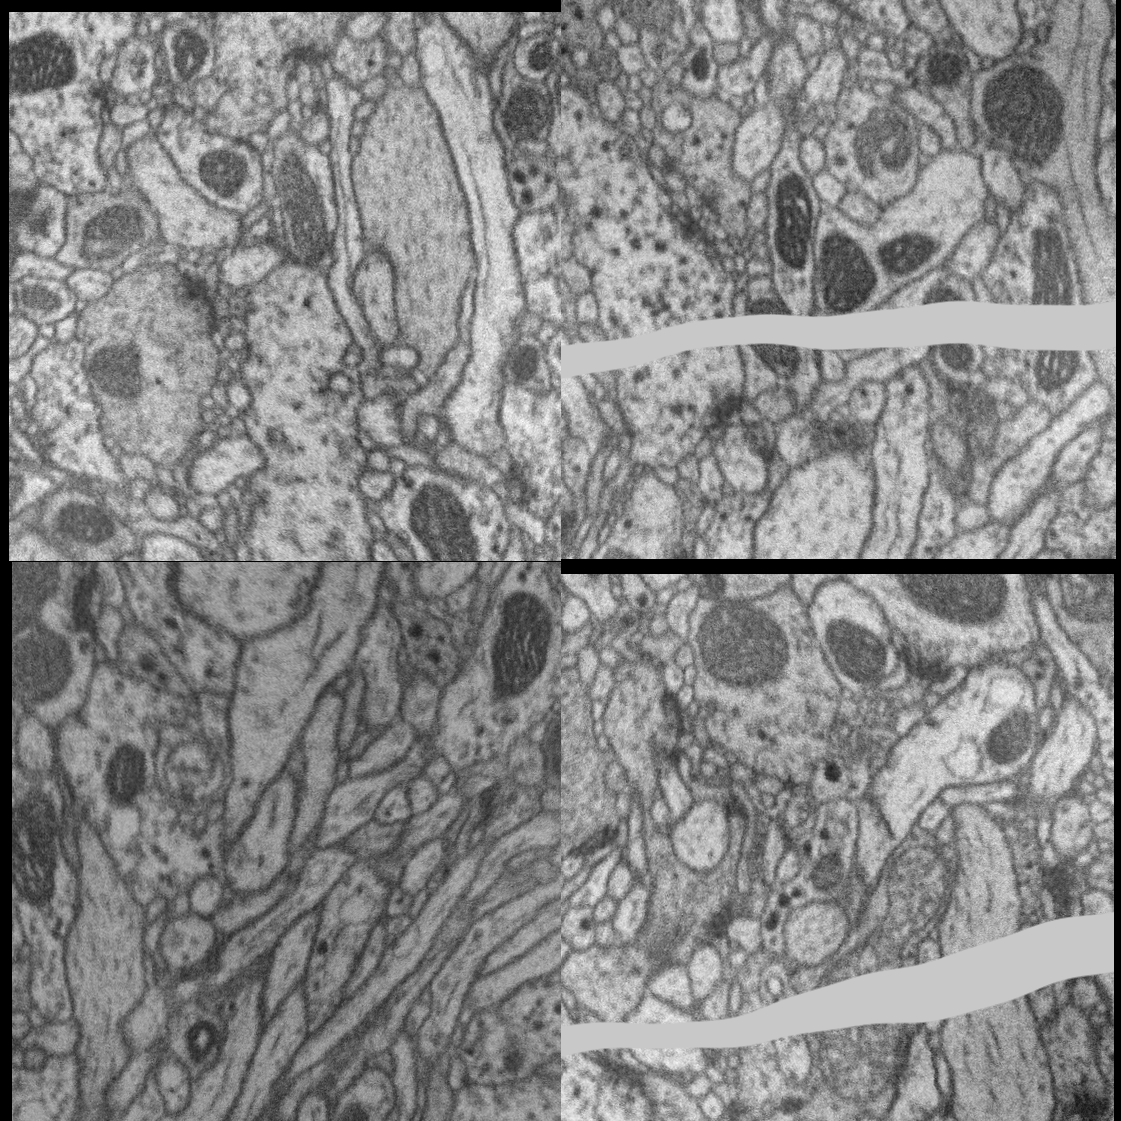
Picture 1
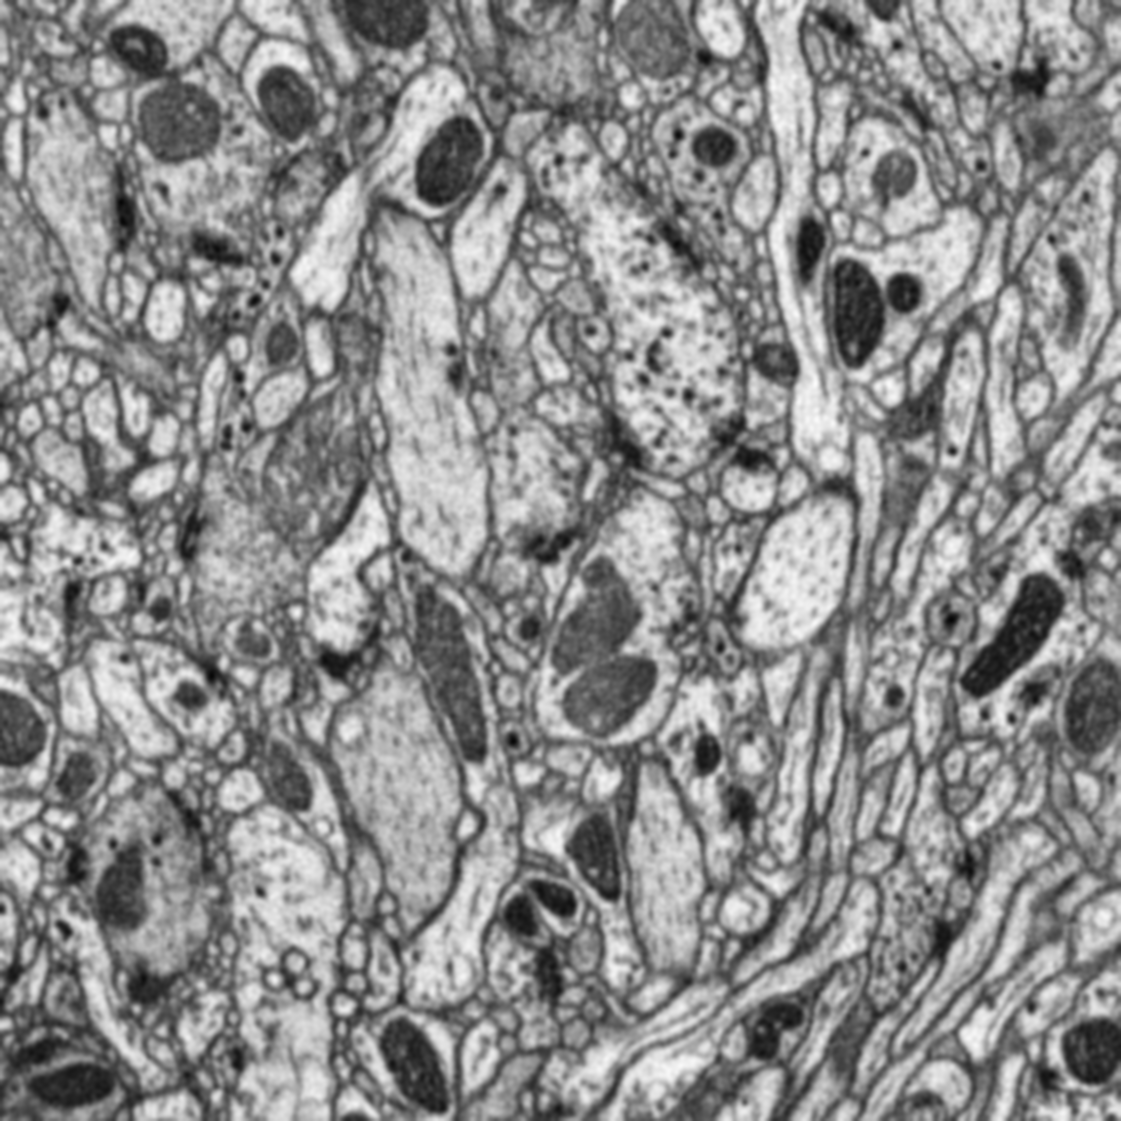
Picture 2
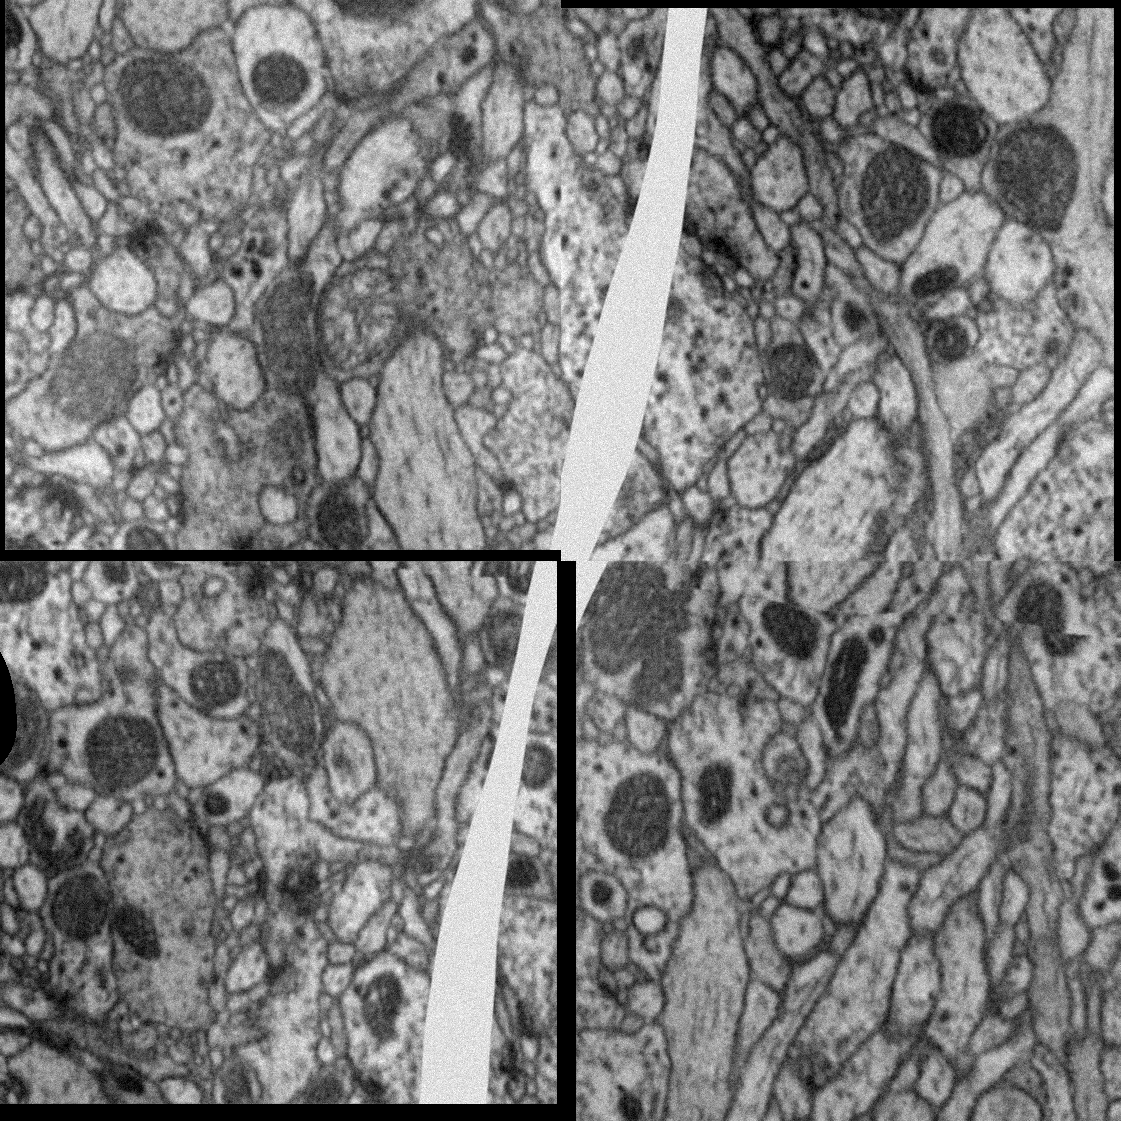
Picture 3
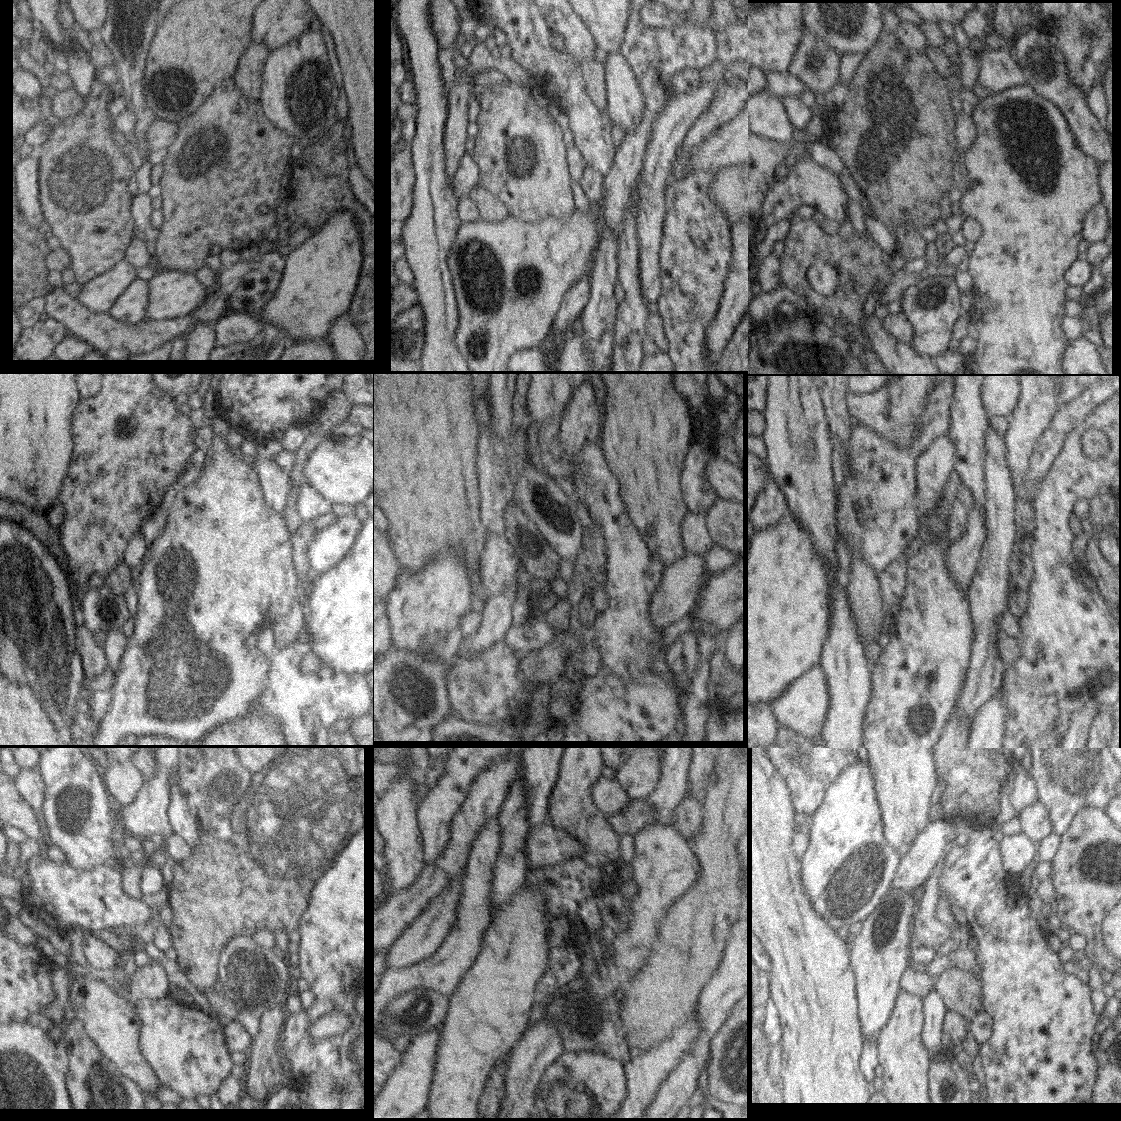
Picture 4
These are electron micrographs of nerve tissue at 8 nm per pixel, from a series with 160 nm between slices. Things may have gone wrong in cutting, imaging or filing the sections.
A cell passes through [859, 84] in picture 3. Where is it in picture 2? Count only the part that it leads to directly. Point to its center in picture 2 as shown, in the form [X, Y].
[833, 100]

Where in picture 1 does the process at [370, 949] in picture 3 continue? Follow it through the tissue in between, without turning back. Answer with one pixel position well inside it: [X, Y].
[429, 401]

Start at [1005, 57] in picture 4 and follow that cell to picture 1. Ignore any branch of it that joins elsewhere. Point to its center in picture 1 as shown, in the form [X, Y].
[250, 264]

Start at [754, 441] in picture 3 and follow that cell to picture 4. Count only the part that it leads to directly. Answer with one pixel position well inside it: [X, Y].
[344, 469]

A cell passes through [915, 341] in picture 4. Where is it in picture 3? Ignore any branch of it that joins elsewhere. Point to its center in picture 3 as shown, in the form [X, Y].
[251, 968]

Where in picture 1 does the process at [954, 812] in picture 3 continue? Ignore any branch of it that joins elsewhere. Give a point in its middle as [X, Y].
[393, 810]

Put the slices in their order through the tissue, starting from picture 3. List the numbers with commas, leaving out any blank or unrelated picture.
3, 1, 2, 4

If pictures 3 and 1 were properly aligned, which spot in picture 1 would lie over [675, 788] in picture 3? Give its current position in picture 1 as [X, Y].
[74, 795]

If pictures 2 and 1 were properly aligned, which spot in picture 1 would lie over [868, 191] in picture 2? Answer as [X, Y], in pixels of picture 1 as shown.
[856, 159]

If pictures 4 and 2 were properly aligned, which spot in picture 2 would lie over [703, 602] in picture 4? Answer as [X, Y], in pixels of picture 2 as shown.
[709, 977]

